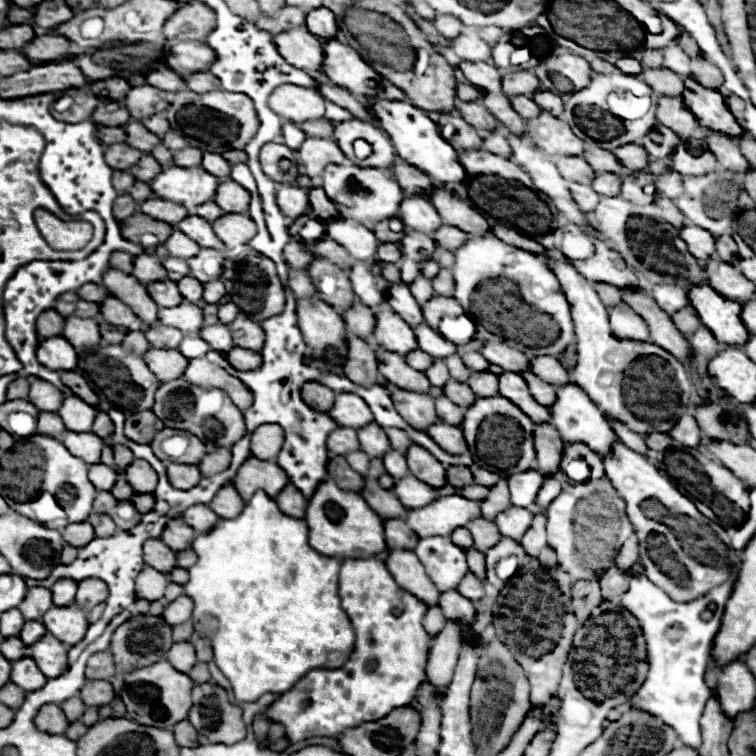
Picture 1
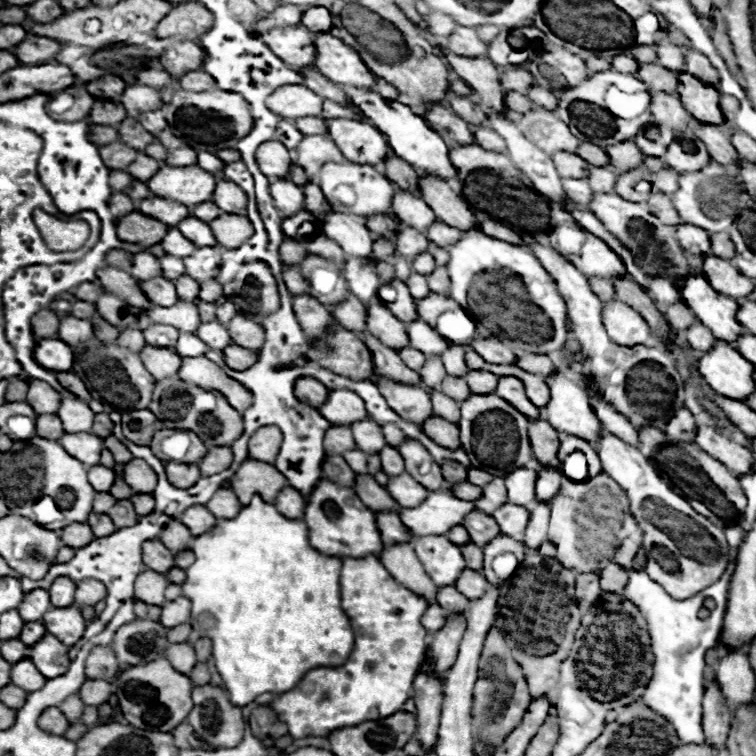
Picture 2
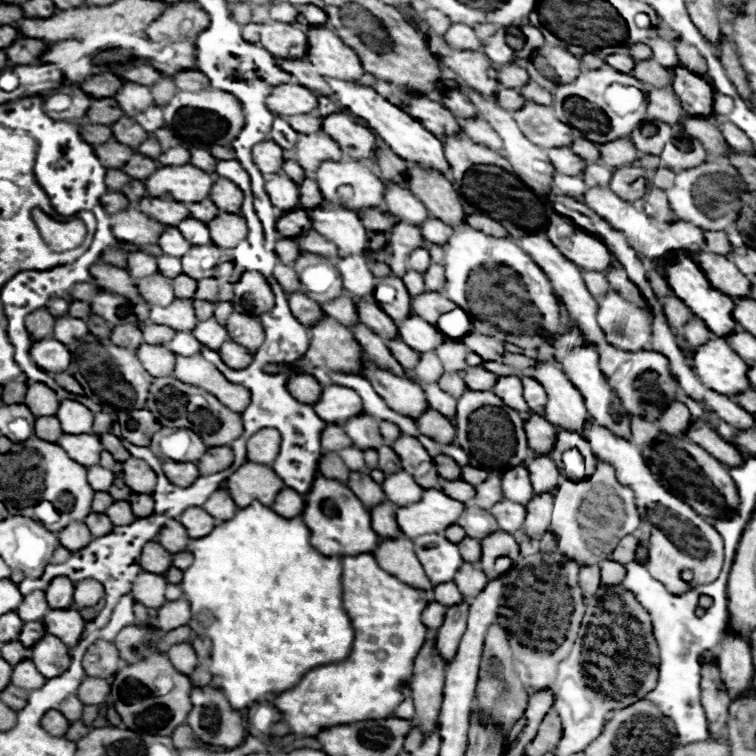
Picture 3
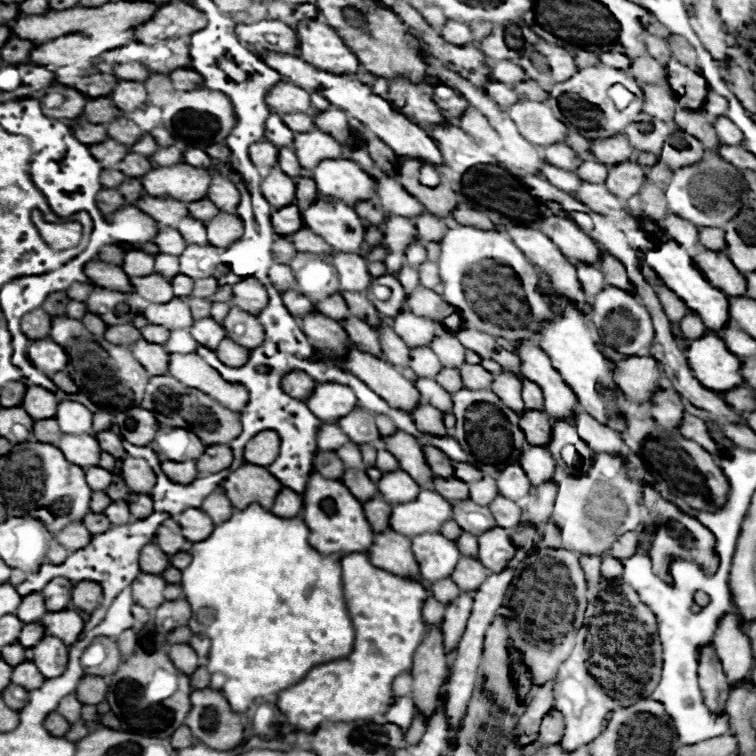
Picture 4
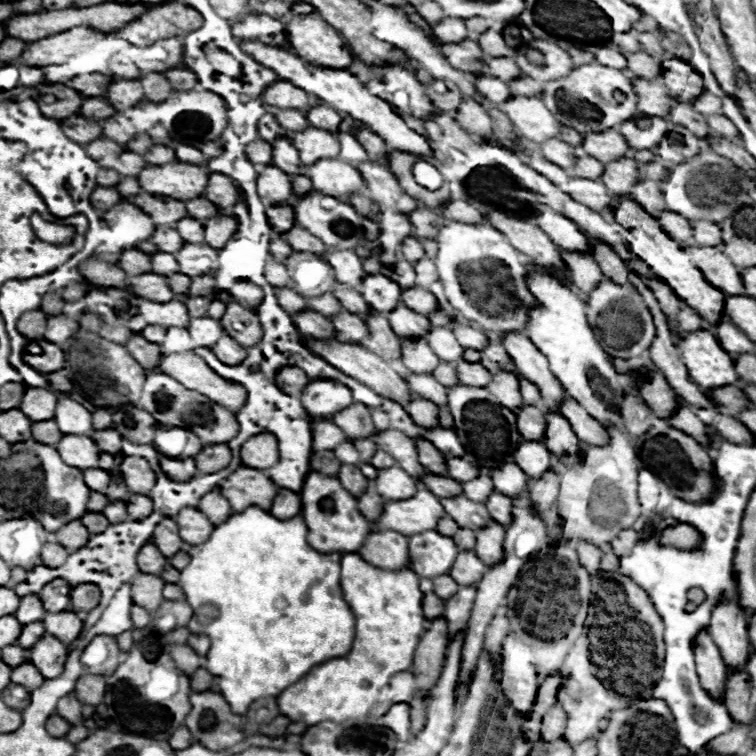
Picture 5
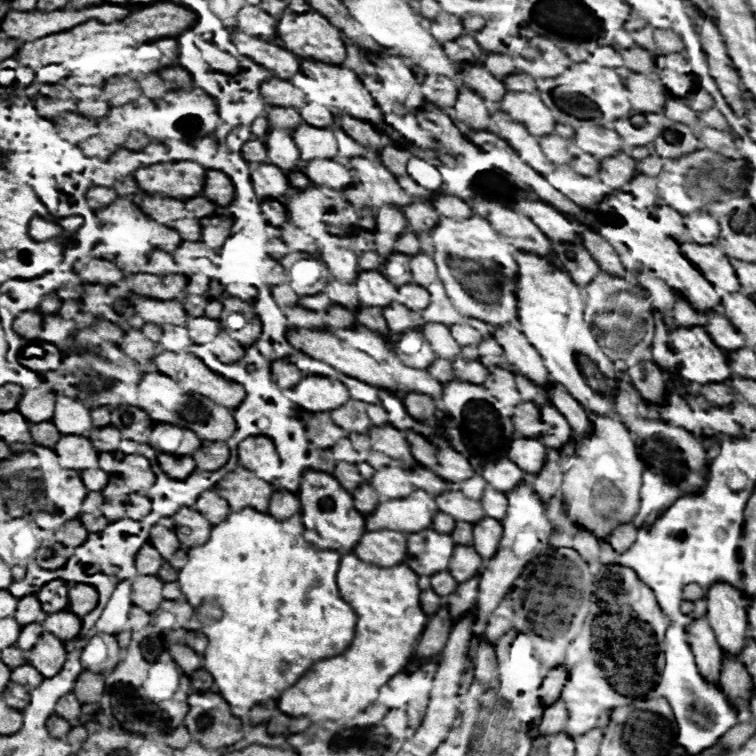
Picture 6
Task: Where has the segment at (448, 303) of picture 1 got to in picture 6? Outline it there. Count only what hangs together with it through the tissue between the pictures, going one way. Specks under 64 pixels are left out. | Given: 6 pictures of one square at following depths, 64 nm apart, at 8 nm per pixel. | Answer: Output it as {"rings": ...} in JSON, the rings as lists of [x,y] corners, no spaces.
{"rings":[[[408,284],[404,288],[408,288],[408,294],[398,294],[398,300],[406,304],[410,310],[424,310],[426,304],[430,302],[430,294],[416,284]]]}

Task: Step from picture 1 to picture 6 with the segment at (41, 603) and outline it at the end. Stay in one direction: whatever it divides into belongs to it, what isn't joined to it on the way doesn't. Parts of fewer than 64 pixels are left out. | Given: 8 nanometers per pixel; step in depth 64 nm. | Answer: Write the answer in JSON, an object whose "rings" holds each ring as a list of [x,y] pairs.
{"rings":[[[24,596],[24,598],[20,598],[20,602],[18,602],[18,606],[16,606],[16,614],[14,614],[12,618],[14,618],[20,626],[24,626],[24,624],[36,622],[40,614],[42,614],[42,612],[40,612],[40,602],[38,602],[38,598],[36,598],[36,596]]]}

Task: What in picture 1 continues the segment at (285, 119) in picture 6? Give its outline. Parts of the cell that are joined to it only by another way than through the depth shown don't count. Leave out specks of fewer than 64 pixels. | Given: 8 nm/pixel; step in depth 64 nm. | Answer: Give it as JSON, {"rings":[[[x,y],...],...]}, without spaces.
{"rings":[[[326,118],[302,122],[302,124],[300,124],[300,128],[306,132],[306,136],[320,134],[320,138],[328,138],[328,136],[332,136],[332,132],[334,132],[334,126],[332,126],[332,122],[330,122],[330,120],[326,120]]]}

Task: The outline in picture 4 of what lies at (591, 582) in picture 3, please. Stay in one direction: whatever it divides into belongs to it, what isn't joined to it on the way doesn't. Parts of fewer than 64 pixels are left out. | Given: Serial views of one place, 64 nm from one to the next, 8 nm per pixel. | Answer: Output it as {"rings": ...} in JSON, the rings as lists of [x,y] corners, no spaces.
{"rings":[[[580,556],[580,566],[586,574],[588,582],[598,582],[600,580],[600,558],[598,556]]]}

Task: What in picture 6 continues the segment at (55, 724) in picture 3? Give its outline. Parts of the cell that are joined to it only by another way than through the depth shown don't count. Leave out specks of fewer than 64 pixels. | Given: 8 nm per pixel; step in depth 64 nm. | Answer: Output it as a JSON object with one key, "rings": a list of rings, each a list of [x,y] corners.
{"rings":[[[52,714],[50,718],[48,718],[48,732],[52,734],[52,736],[56,736],[56,738],[64,738],[66,736],[66,732],[72,728],[72,724],[68,722],[68,720],[62,720],[58,714]]]}

